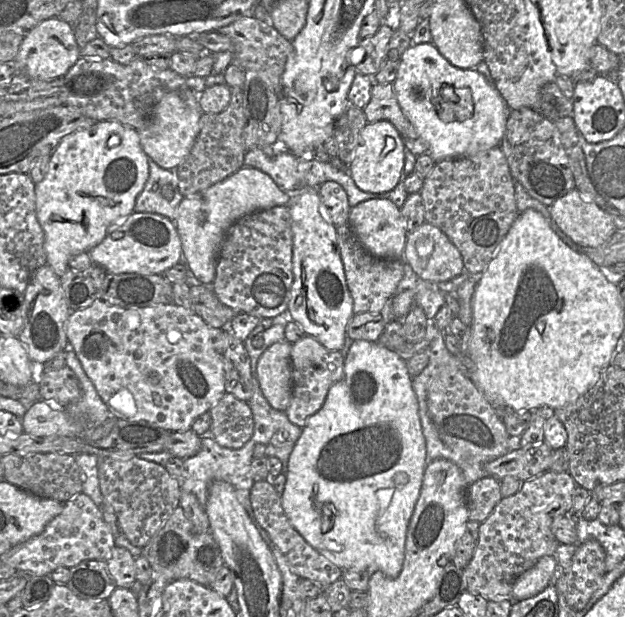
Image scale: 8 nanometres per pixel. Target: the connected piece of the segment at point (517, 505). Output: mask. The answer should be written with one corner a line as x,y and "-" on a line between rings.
546,471
523,481
515,494
502,497
490,515
480,523
476,549
463,569
466,591
479,594
487,601
510,599
513,584
522,573
534,566
541,557
555,555
559,542
552,533
551,525
557,516
573,512
572,498
576,486
569,472

